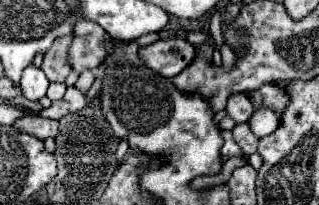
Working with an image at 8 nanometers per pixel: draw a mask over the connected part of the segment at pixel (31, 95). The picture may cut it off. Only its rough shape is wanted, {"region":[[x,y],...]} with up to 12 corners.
{"region":[[25,68],[19,86],[25,98],[39,102],[49,88],[41,68]]}

